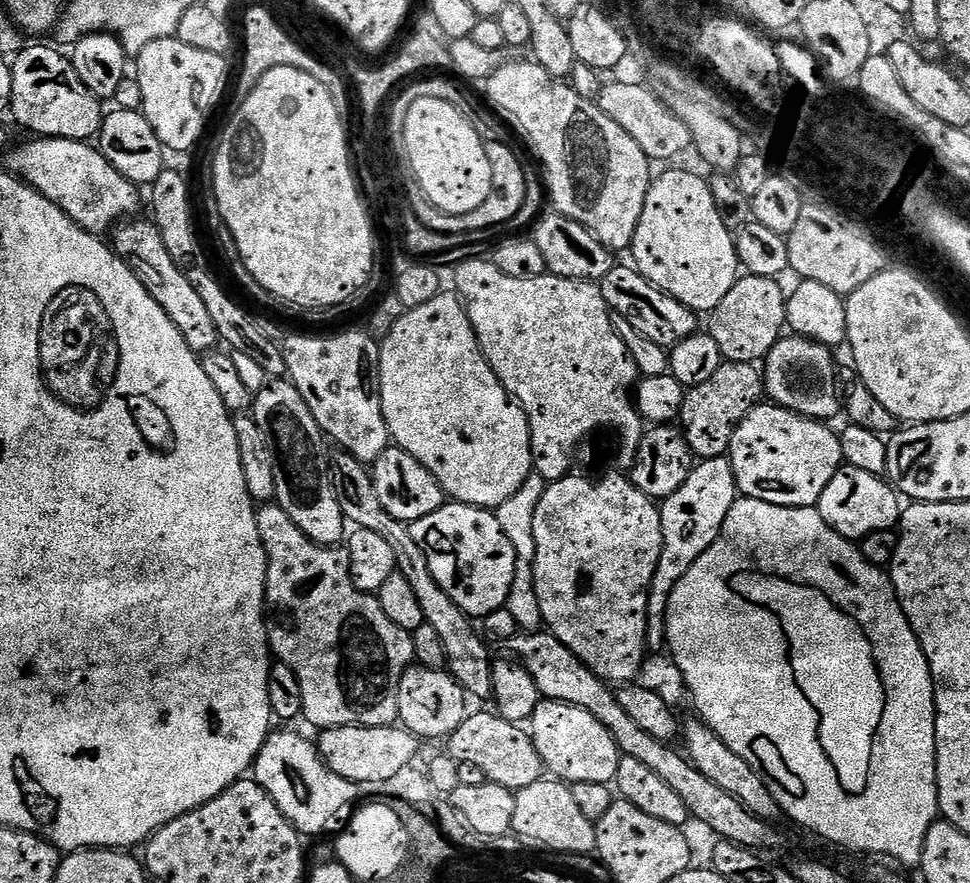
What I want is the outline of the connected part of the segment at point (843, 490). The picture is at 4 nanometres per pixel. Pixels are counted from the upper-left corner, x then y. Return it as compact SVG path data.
M841 466L834 478L830 478L830 486L826 486L818 510L824 521L839 536L859 542L875 532L887 528L895 529L902 515L902 500L897 489L884 476L866 474L866 470Z

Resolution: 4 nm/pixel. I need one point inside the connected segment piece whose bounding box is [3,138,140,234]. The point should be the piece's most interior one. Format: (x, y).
(79, 179)

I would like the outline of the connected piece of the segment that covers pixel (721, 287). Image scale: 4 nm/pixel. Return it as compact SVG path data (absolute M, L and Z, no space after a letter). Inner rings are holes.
M675 166L661 176L659 173L649 186L646 206L642 206L642 218L638 218L638 230L634 230L630 255L636 259L636 271L641 272L655 288L661 288L665 294L682 302L697 314L711 314L718 302L722 302L722 298L730 294L742 272L735 238L737 237L727 228L723 214L715 204L709 181Z

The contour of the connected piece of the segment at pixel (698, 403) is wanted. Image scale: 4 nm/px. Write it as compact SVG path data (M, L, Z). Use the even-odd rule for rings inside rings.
M721 363L720 368L702 386L694 386L684 393L684 405L680 411L679 423L693 457L709 460L725 455L732 445L734 430L750 414L750 410L761 403L764 391L764 377L756 364Z

